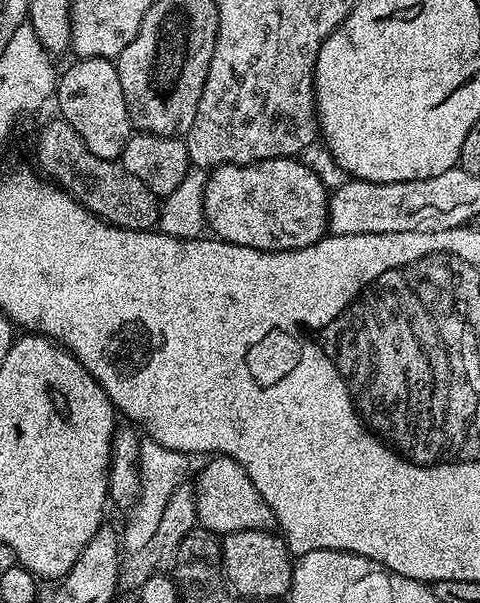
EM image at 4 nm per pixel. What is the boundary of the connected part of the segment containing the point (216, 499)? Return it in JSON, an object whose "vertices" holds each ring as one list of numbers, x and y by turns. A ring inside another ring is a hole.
{"vertices":[[213,455,201,469,197,477,197,520,200,528,213,535,224,535,235,531,274,528,275,522,271,507,263,503,263,495,255,491,255,483,247,476,247,471,235,463,235,459,224,455]]}

